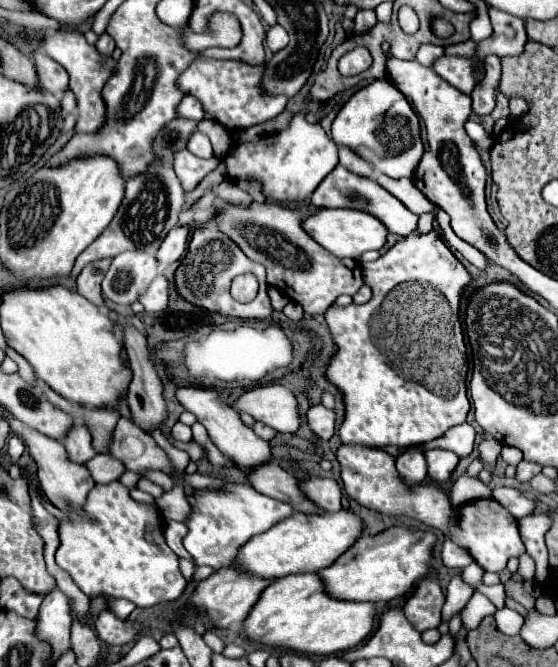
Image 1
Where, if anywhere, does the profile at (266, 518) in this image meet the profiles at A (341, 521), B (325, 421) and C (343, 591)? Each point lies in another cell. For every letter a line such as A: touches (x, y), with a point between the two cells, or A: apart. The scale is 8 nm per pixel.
A: touches (261, 533)
B: apart
C: apart

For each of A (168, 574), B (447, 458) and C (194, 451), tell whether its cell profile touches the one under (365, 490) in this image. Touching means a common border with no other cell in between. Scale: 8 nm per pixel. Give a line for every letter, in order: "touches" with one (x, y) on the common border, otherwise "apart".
A: apart
B: touches (435, 481)
C: apart

